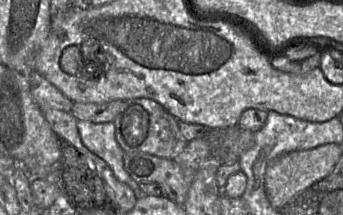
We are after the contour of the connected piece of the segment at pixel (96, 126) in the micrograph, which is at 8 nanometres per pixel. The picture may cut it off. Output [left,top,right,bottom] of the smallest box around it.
[77,120,142,198]

